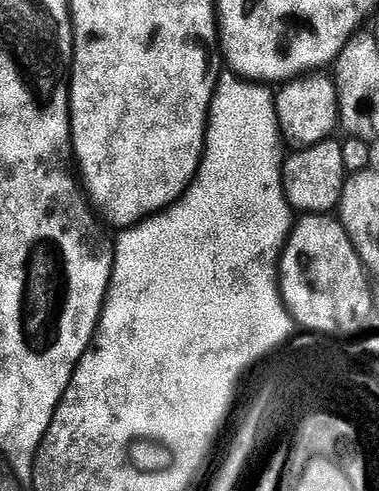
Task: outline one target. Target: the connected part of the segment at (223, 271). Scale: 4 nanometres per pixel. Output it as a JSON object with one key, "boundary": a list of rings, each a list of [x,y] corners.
{"boundary":[[[225,73],[221,83],[216,84],[213,100],[209,106],[209,121],[205,128],[205,153],[201,156],[201,165],[197,176],[185,188],[184,195],[171,207],[164,211],[142,219],[140,223],[122,230],[121,236],[116,236],[113,248],[113,276],[109,282],[109,292],[105,295],[105,306],[101,308],[101,320],[97,322],[97,334],[94,335],[91,346],[84,357],[78,361],[73,370],[71,381],[61,398],[61,404],[55,409],[50,429],[53,439],[65,439],[65,431],[81,431],[85,423],[117,423],[113,431],[149,431],[149,435],[157,435],[161,443],[169,443],[169,447],[185,447],[189,439],[197,439],[209,423],[219,422],[219,413],[223,405],[229,403],[231,381],[227,377],[229,359],[241,347],[246,347],[256,335],[269,335],[277,323],[281,323],[290,314],[285,309],[285,301],[281,298],[278,283],[281,252],[295,222],[295,212],[289,206],[285,190],[281,184],[281,165],[283,162],[283,140],[280,126],[277,124],[274,92],[268,86],[256,81],[246,81],[232,73]]]}

